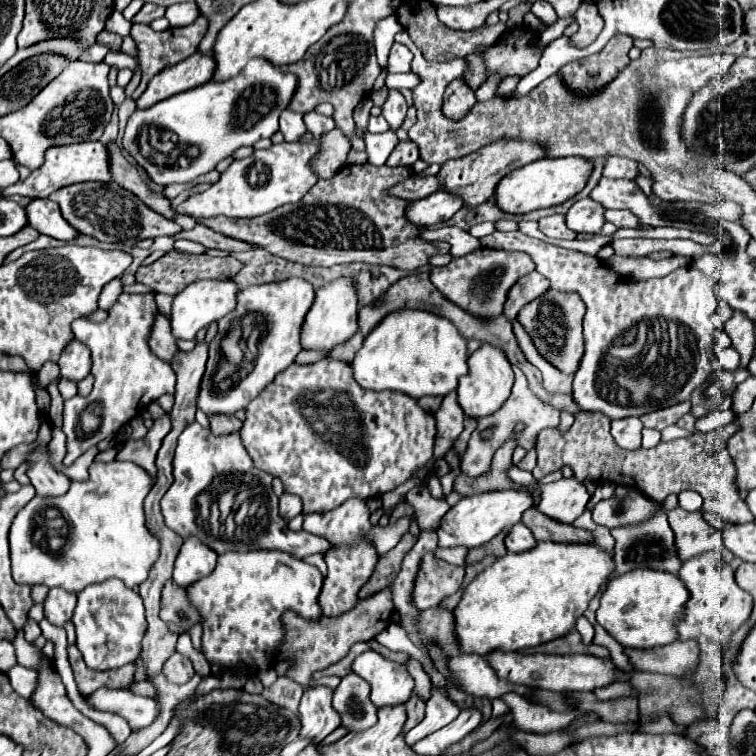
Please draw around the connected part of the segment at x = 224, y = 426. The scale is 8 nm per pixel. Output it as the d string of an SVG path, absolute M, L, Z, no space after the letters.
M212 414L208 418L210 418L210 430L214 434L230 434L230 432L238 432L242 428L242 422L236 416Z

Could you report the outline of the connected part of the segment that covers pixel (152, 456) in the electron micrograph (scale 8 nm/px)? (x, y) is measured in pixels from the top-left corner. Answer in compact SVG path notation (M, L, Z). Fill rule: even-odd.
M164 414L162 418L154 420L154 426L148 430L148 434L140 440L126 440L124 448L118 452L118 460L124 462L134 462L140 468L148 472L148 476L154 480L156 478L156 452L162 444L162 438L170 432L170 418Z

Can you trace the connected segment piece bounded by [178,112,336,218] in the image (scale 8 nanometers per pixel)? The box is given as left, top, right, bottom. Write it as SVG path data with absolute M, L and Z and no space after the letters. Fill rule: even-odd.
M308 112L303 119L308 131L312 133L310 142L282 142L266 150L254 150L254 154L248 158L234 160L206 192L192 196L180 204L178 212L190 214L194 218L210 218L218 214L228 218L254 218L268 214L282 204L294 204L302 200L302 196L320 180L310 166L310 160L320 152L320 138L336 128L332 118L318 112Z

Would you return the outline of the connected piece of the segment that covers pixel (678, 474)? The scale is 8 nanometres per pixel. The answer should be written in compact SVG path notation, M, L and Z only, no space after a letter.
M580 412L576 414L574 424L570 426L568 432L560 432L558 428L546 428L538 434L538 442L536 442L536 450L538 450L538 464L532 470L532 476L536 480L542 480L546 474L560 470L562 466L570 466L576 480L578 482L610 482L610 484L622 484L628 488L636 488L640 490L644 496L648 496L650 500L662 504L664 498L668 494L680 494L684 490L694 490L704 498L704 512L712 512L712 514L722 514L722 520L726 522L736 522L736 524L746 524L752 522L754 516L748 512L748 506L742 502L740 492L734 484L734 464L730 460L730 454L726 452L726 444L730 440L732 434L738 432L738 424L730 422L728 426L716 428L708 434L692 434L688 438L676 438L670 442L660 442L654 448L638 448L638 450L624 450L618 448L610 436L610 418L602 412Z

